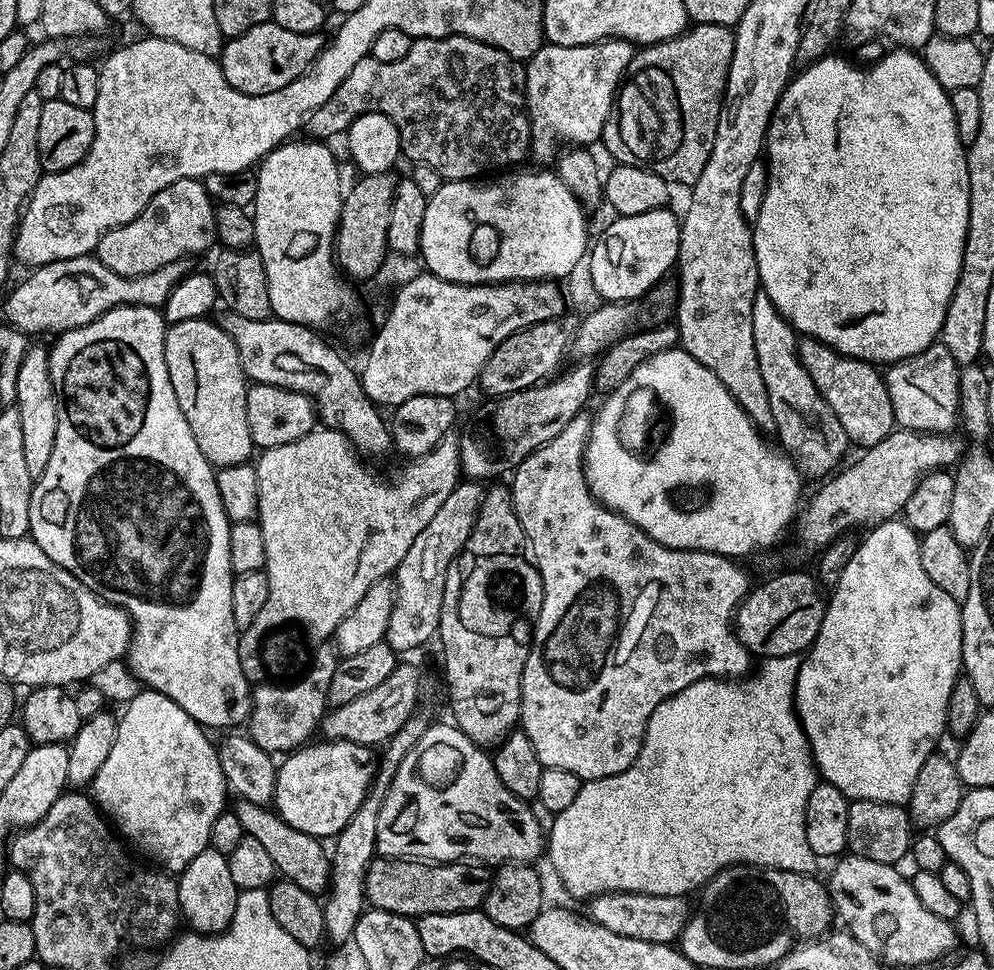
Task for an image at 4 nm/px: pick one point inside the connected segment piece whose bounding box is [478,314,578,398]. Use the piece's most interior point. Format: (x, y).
(527, 358)

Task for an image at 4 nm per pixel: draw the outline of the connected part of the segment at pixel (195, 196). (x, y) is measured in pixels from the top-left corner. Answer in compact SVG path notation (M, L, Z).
M179 180L154 194L138 218L102 234L94 255L110 266L114 274L141 276L158 270L158 266L166 266L166 262L191 257L191 252L204 252L208 244L216 243L216 209L212 197L200 180Z

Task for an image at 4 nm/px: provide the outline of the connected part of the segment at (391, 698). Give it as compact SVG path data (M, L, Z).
M397 663L395 670L374 690L354 698L354 702L346 702L346 706L332 708L322 721L322 736L325 740L345 740L355 744L366 744L369 746L383 746L388 743L396 732L417 711L416 703L420 700L420 672L412 664Z

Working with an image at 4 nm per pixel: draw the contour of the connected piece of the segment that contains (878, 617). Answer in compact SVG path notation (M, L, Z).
M903 519L888 520L884 524L875 525L869 532L872 533L859 541L857 552L850 562L847 562L835 588L831 589L826 600L818 638L812 643L811 648L803 653L796 679L796 717L800 719L800 724L804 727L804 733L812 751L812 759L816 762L823 783L838 786L838 790L842 790L842 794L848 797L849 801L869 800L907 805L914 790L914 778L918 778L920 761L931 756L934 751L933 745L920 744L916 752L912 752L912 740L936 740L940 735L945 735L948 722L946 706L950 702L950 690L954 690L954 682L962 676L964 659L962 658L961 605L954 598L950 598L946 590L938 590L938 586L934 586L934 582L926 578L926 570L922 570L920 561L917 533L913 532L912 527L904 523Z

